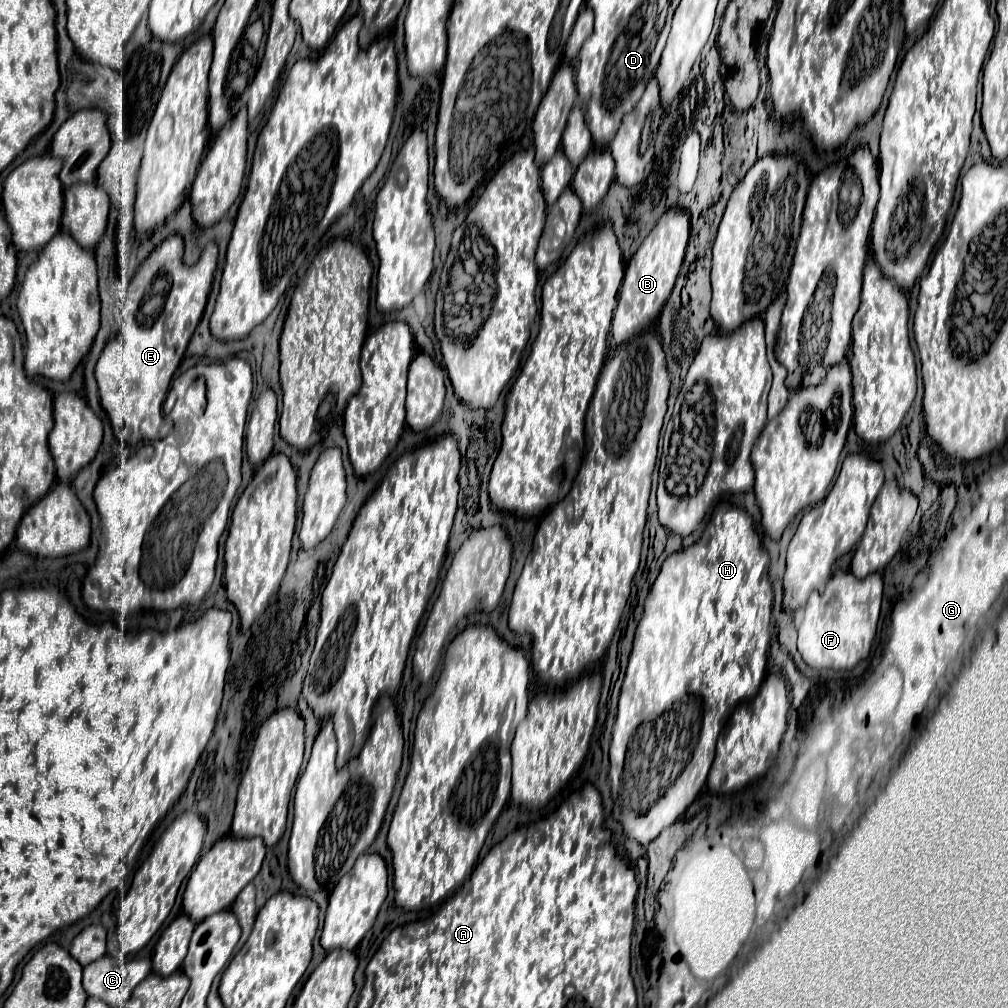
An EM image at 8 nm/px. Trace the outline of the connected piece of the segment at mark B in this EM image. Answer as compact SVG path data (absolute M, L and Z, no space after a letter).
M669 209L653 227L653 231L645 237L637 253L631 257L625 269L623 285L619 289L619 303L611 322L611 349L616 350L627 343L631 337L635 337L639 331L645 331L657 319L659 311L663 309L663 303L669 299L673 285L677 281L685 257L687 239L689 239L689 215L677 209Z

